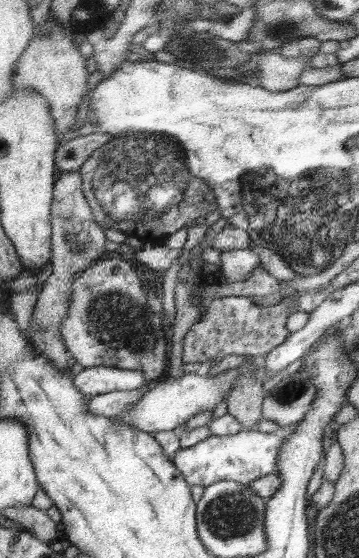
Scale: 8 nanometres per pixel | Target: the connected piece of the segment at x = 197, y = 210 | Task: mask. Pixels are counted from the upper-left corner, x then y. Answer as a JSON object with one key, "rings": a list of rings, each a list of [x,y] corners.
{"rings":[[[163,133],[121,134],[113,137],[107,144],[91,153],[91,156],[78,170],[82,176],[82,191],[90,204],[94,220],[103,228],[121,231],[127,236],[134,236],[143,243],[160,242],[181,230],[187,222],[195,221],[200,216],[218,210],[212,185],[201,177],[193,176],[187,167],[184,148],[173,138]]]}

